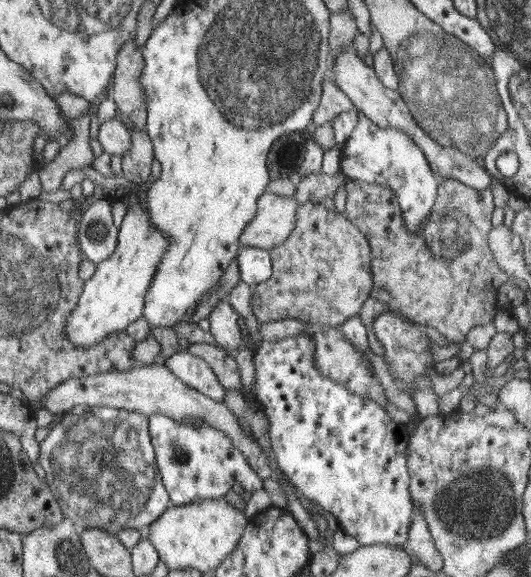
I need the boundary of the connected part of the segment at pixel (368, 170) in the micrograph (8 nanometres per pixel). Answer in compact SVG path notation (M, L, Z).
M360 116L351 136L340 154L340 178L366 184L384 184L394 192L400 205L401 220L406 237L419 234L423 218L429 214L437 198L437 178L424 151L402 130L379 127L370 118Z

